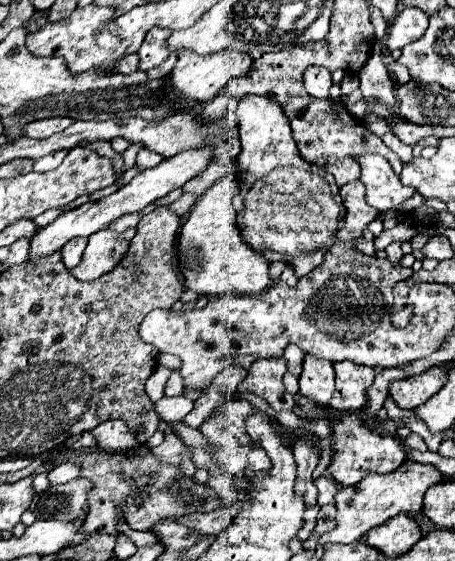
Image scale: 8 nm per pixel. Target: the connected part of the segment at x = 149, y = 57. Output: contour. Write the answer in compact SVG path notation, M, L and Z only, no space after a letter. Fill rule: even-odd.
M154 28L146 34L140 50L138 50L138 56L140 56L140 64L138 68L140 70L150 70L150 68L156 68L160 66L172 52L178 52L176 48L168 46L168 38L170 38L172 30L166 30L166 28Z

